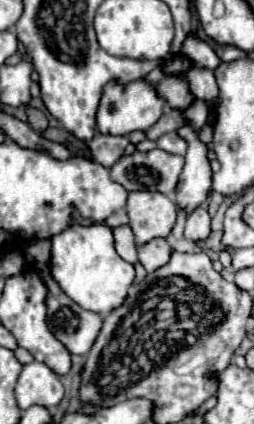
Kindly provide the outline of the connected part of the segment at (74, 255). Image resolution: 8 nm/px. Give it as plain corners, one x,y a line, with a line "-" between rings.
74,224
68,232
54,236
50,270
54,274
54,280
60,284
60,288
80,308
102,316
106,316
108,312
112,312
124,302
128,288
134,282
134,266
124,262
116,254
112,230
106,224
92,224
92,226

